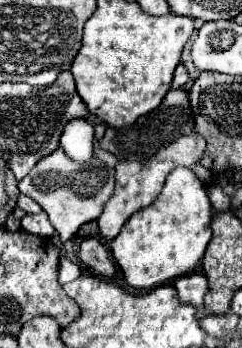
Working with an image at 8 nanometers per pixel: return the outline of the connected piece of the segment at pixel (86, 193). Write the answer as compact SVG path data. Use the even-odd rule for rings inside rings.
M61 147L49 157L43 157L27 173L27 177L19 181L19 191L31 197L49 215L49 221L59 233L61 243L73 239L73 235L83 223L95 221L99 217L113 189L115 189L113 167L107 167L97 157L93 157L93 161L85 161L85 165L77 165L77 161L69 161L69 157L65 157L65 151Z

